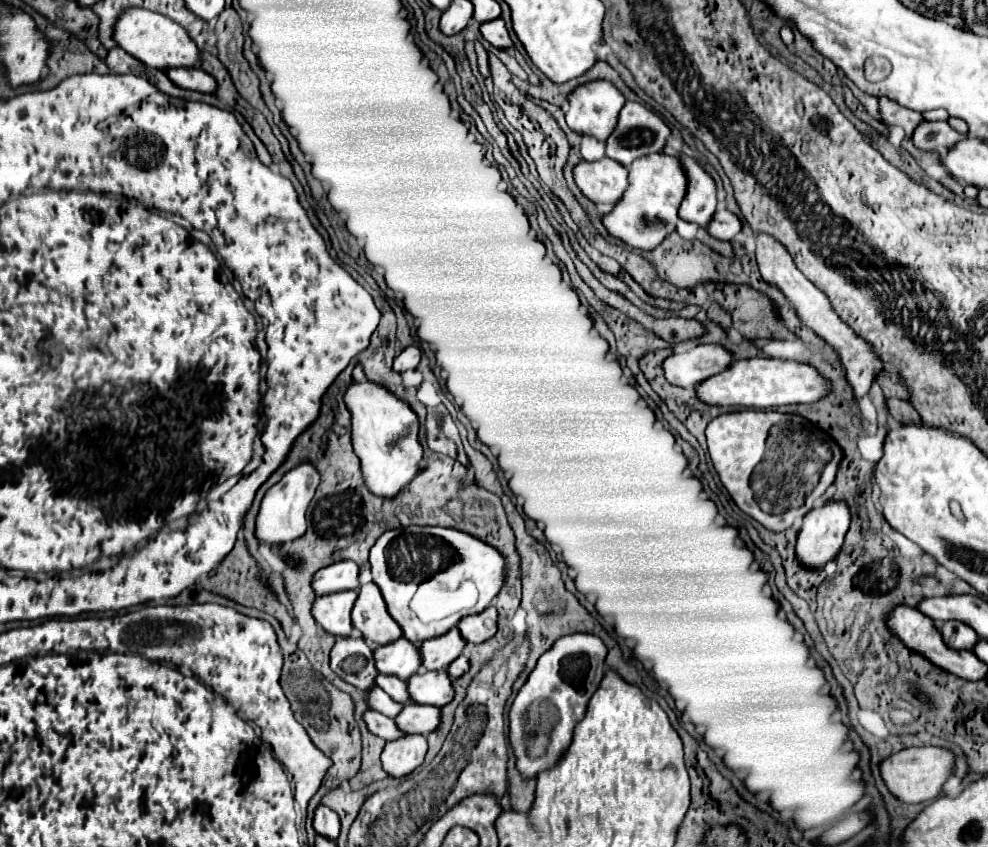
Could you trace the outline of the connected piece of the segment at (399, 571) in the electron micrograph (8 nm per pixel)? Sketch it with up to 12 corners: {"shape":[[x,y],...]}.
{"shape":[[446,527],[384,531],[372,581],[410,643],[482,613],[504,557]]}

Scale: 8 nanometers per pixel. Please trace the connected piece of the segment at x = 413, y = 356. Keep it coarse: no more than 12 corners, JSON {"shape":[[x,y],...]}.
{"shape":[[404,347],[394,359],[394,371],[416,369],[420,349]]}

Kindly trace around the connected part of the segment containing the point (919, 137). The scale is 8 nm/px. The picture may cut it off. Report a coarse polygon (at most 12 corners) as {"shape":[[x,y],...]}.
{"shape":[[922,121],[912,133],[920,149],[944,151],[964,139],[946,121]]}

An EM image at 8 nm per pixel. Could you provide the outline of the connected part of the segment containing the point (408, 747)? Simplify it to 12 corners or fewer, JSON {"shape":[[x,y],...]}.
{"shape":[[424,735],[388,741],[382,767],[402,777],[422,765]]}

